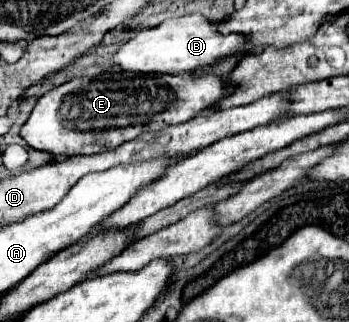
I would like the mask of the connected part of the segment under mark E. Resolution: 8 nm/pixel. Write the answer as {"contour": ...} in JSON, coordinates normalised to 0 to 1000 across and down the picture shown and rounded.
{"contour":[[[304,220],[275,239],[206,245],[126,289],[92,339],[92,357],[57,401],[57,425],[103,469],[189,469],[178,419],[223,419],[223,475],[327,463],[390,432],[413,407],[464,407],[464,394],[533,382],[602,326],[625,320],[665,276],[630,239],[579,233],[395,233],[361,220]]]}

